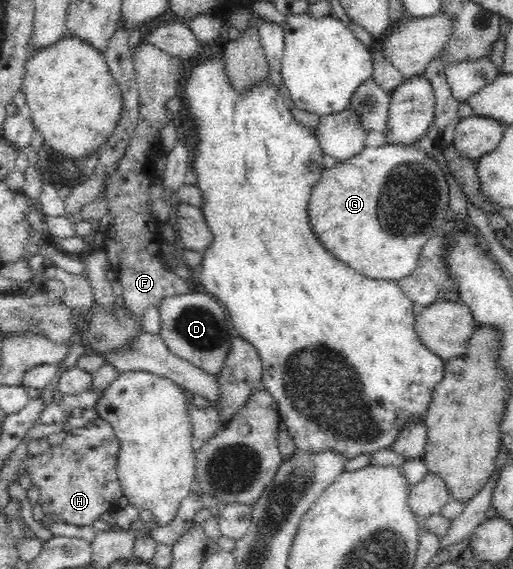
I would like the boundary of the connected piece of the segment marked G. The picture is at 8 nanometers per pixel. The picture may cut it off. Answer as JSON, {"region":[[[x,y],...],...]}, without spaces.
{"region":[[[388,142],[379,147],[364,146],[352,157],[325,168],[311,191],[308,209],[312,227],[330,254],[362,275],[396,282],[418,267],[422,247],[432,235],[444,230],[450,213],[447,171],[438,162],[436,154],[424,152],[417,144]]]}

